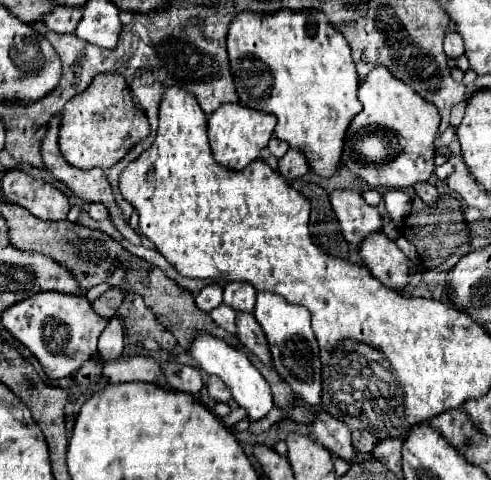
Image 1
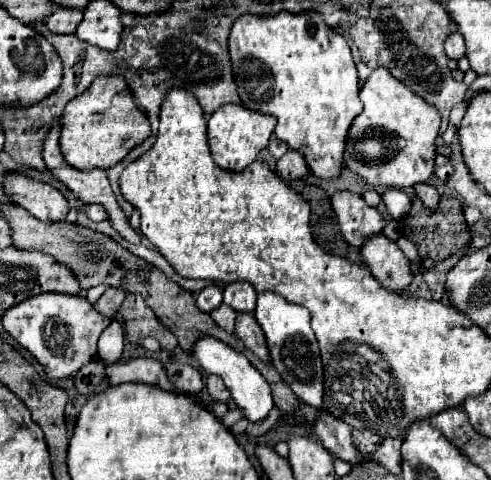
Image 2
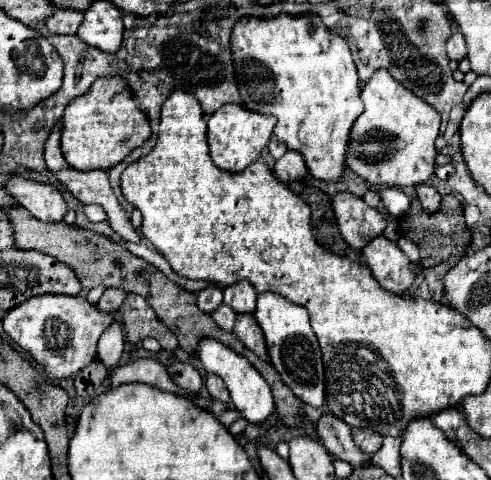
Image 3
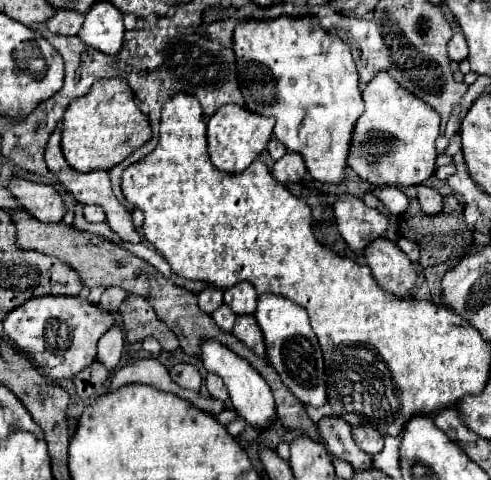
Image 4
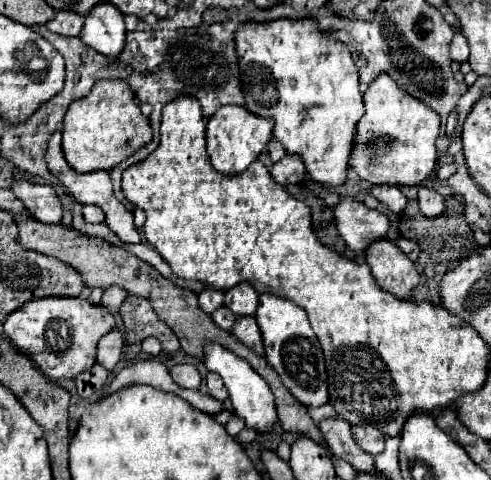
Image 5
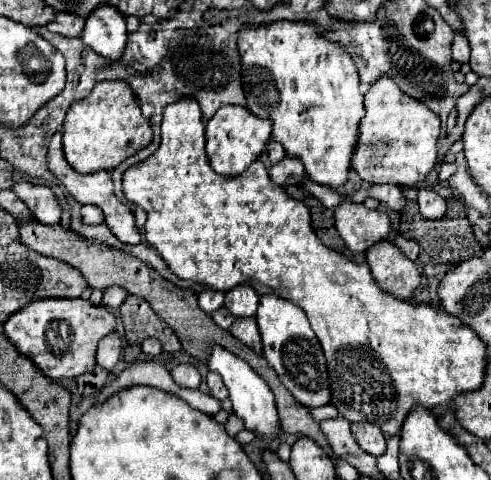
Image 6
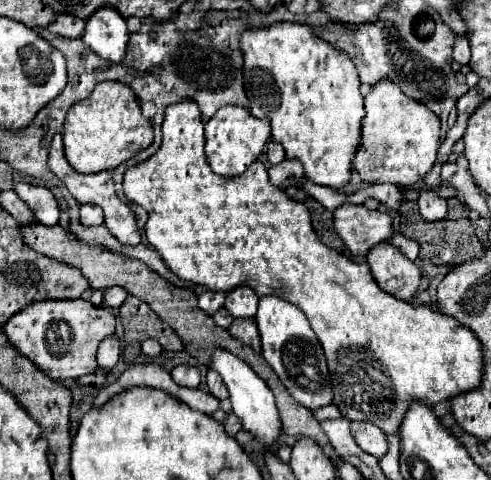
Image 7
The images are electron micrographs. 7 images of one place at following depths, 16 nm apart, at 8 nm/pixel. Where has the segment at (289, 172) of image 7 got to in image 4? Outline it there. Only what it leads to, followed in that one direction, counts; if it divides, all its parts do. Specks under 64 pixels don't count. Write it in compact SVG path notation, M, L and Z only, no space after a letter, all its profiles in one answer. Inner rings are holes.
M286 154L284 158L280 158L274 166L272 166L272 176L276 182L280 184L292 184L292 182L302 182L306 178L306 168L304 168L304 160L300 160L300 156L296 154Z

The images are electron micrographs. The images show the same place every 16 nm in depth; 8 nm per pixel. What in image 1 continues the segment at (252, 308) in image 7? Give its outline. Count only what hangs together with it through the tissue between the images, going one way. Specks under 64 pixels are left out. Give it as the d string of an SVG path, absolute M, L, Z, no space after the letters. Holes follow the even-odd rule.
M230 282L224 286L224 304L238 312L252 312L256 304L256 290L248 282Z

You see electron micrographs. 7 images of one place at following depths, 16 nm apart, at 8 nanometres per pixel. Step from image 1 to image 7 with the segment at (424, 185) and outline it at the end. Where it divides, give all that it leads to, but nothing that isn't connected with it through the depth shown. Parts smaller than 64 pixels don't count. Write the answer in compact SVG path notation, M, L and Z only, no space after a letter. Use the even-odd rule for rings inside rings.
M420 190L420 198L418 198L418 206L420 206L420 214L424 220L428 222L436 222L436 220L444 220L446 216L446 200L440 198L434 190Z

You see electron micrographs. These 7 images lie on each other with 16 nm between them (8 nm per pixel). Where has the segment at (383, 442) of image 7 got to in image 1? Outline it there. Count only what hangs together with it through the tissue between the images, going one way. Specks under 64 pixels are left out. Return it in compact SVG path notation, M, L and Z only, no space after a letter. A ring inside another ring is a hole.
M352 432L352 444L362 454L370 454L378 442L380 442L380 438L372 436L370 432Z

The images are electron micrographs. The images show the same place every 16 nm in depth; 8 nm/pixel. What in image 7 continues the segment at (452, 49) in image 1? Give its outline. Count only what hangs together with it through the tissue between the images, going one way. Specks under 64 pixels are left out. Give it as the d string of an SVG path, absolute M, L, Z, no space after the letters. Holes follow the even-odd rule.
M456 38L456 46L454 46L454 60L464 64L470 64L470 44L464 38Z

